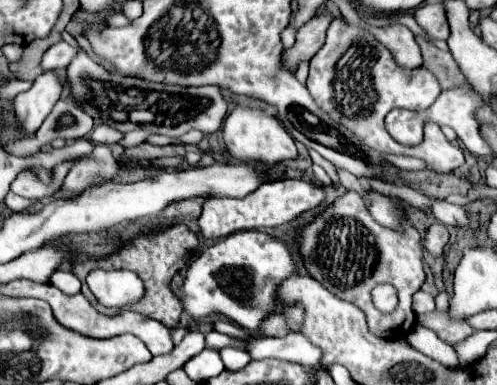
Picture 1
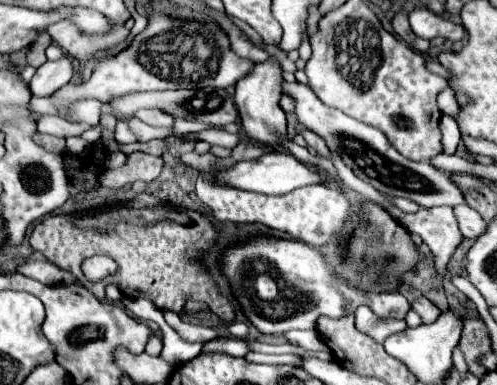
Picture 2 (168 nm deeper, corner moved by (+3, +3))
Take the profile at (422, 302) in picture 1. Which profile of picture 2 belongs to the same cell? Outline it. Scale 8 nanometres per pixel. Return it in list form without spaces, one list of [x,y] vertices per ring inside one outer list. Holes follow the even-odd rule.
[[[425,298],[415,300],[415,302],[413,302],[413,308],[419,312],[419,316],[421,316],[421,320],[423,320],[425,324],[435,322],[437,316],[441,314],[441,310],[439,310],[433,302],[429,302],[429,300],[425,300]]]

